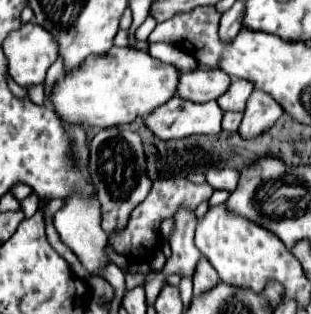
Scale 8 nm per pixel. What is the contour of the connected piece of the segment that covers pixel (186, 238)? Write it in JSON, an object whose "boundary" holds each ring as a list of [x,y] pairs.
{"boundary":[[[179,208],[173,216],[175,224],[169,234],[169,244],[171,244],[171,258],[167,260],[163,272],[179,272],[181,276],[193,276],[195,266],[201,258],[201,252],[197,252],[193,244],[193,234],[197,226],[197,216],[193,210]]]}

